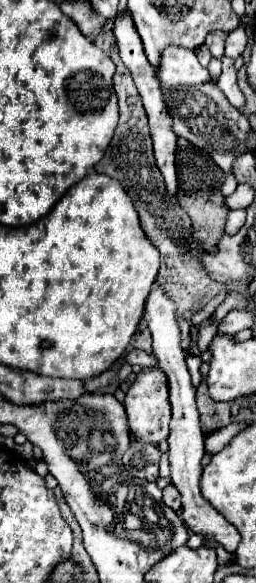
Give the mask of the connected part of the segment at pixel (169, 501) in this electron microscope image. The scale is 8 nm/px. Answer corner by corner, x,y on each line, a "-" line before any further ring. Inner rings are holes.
168,485
168,487
164,489
164,505
172,507
174,511
178,511
178,509
182,507
182,505
180,505
180,493
176,493
174,485

